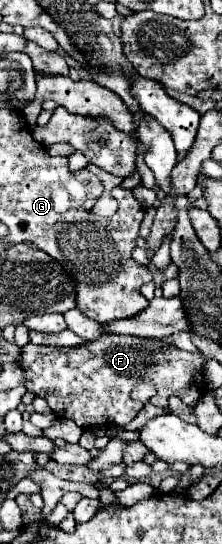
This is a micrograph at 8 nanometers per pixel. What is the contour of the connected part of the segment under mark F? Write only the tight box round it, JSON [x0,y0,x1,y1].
[19,334,205,428]

